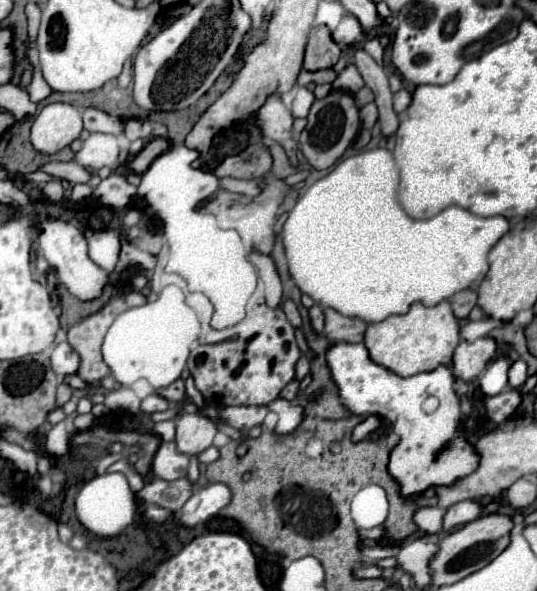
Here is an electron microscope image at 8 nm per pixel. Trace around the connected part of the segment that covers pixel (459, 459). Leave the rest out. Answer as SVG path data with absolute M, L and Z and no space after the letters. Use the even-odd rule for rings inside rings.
M331 343L327 349L327 367L339 389L339 399L347 409L351 409L351 413L355 409L359 415L383 417L399 433L401 443L391 449L389 473L399 481L405 497L423 493L433 485L453 485L463 475L475 471L479 465L479 455L475 455L475 449L467 443L465 433L459 429L463 413L457 393L453 391L455 377L449 367L439 365L433 371L413 377L399 377L373 363L363 343ZM429 395L439 399L439 407L433 413L421 411L421 405ZM447 443L449 447L443 447ZM437 451L441 453L435 455Z

